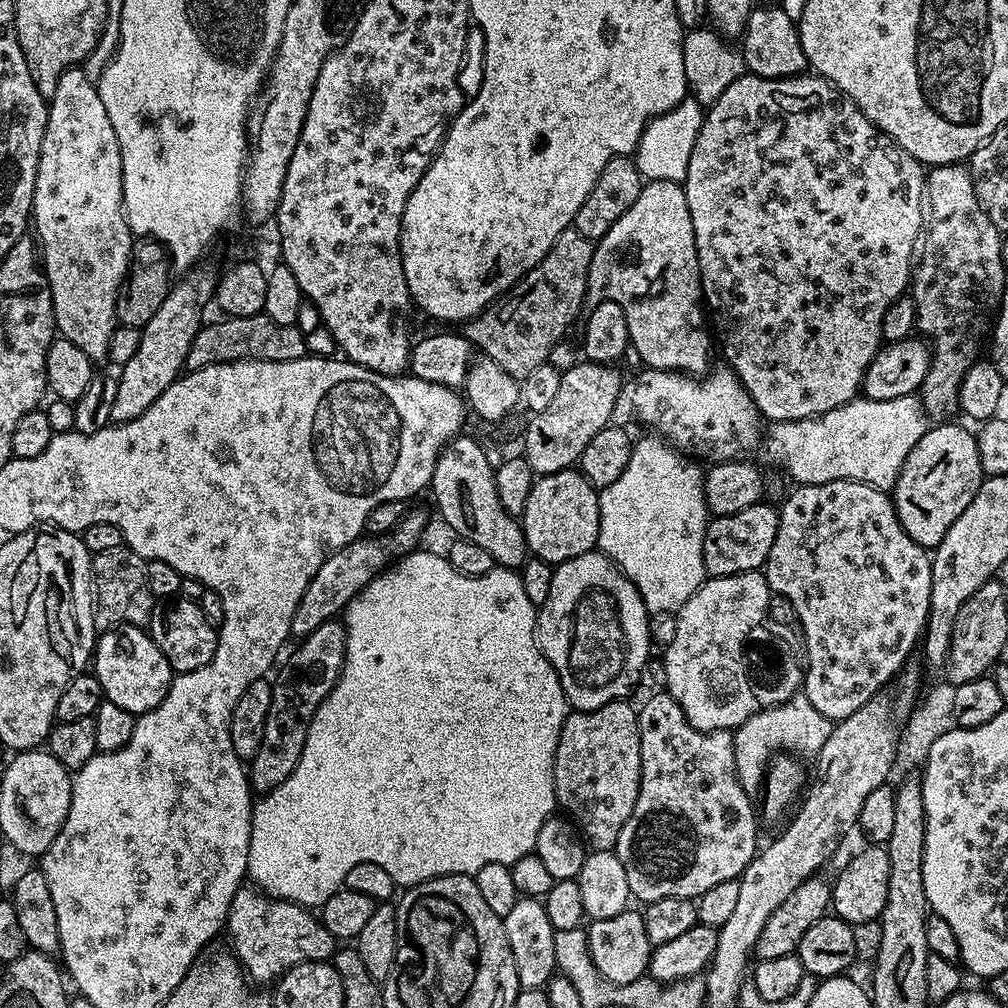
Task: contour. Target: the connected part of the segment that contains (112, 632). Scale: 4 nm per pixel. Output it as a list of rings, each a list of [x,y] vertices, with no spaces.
[[[119,624],[99,633],[94,649],[94,674],[102,682],[104,699],[133,714],[154,710],[166,698],[174,675],[159,643],[148,634],[133,624]]]

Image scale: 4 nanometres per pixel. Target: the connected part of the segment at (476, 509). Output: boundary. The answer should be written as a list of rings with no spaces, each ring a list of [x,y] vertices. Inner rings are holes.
[[[467,434],[448,441],[440,452],[434,466],[430,493],[436,499],[440,516],[456,531],[461,540],[475,542],[490,554],[490,558],[501,568],[519,569],[529,555],[524,543],[521,521],[511,516],[498,502],[498,486],[494,468],[488,464],[484,445],[480,440],[471,440]]]

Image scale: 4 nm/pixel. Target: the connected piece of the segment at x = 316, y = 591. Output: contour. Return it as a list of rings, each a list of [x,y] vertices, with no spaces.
[[[409,507],[404,517],[388,532],[381,536],[361,535],[360,539],[352,540],[344,548],[339,548],[322,562],[318,574],[310,578],[310,586],[306,586],[306,594],[302,594],[302,602],[298,602],[298,610],[294,610],[291,635],[296,638],[308,636],[322,622],[337,619],[348,606],[348,601],[364,589],[375,576],[379,576],[393,562],[417,551],[420,539],[428,528],[428,512],[424,508]]]

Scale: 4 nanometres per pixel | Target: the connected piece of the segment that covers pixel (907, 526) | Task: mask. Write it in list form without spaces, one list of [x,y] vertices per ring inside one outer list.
[[[952,422],[937,423],[940,424],[937,428],[936,425],[929,427],[928,431],[922,434],[922,438],[918,438],[918,446],[910,450],[896,484],[890,489],[892,504],[896,507],[896,513],[906,534],[910,534],[914,542],[929,550],[935,550],[942,538],[946,538],[946,530],[950,530],[958,514],[962,514],[962,510],[970,506],[974,494],[978,494],[981,482],[986,479],[982,470],[982,458],[978,458],[978,442],[975,435],[971,431],[968,433],[960,424],[948,423]]]

